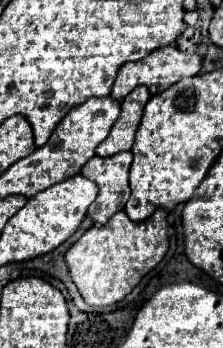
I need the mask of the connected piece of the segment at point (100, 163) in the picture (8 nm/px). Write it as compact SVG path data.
M122 151L112 157L92 157L82 167L80 173L92 179L100 189L96 201L88 209L88 215L90 219L94 219L94 223L104 225L114 213L124 209L130 197L130 187L128 187L130 163L132 163L132 153Z

